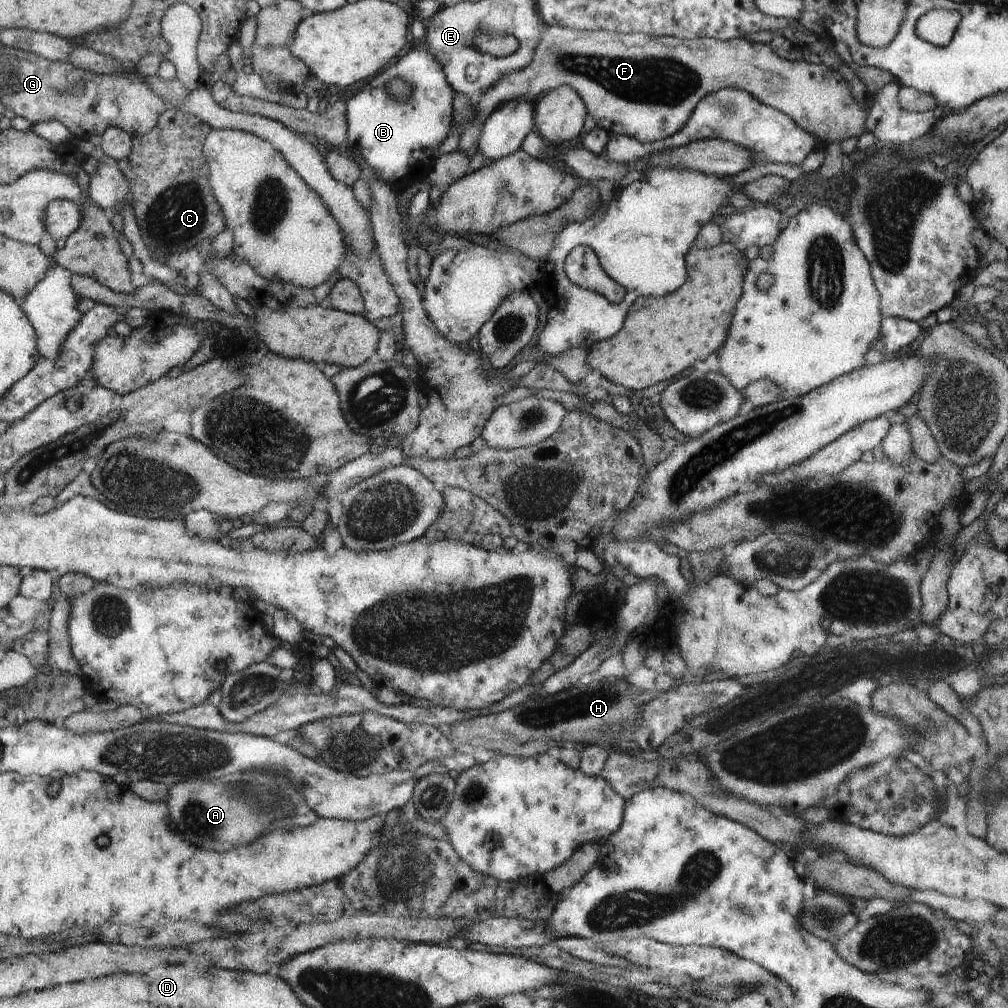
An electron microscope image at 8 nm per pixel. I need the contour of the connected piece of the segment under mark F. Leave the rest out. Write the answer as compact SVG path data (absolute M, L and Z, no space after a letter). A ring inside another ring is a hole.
M548 26L548 28L544 28L544 30L540 32L540 42L538 42L536 52L534 52L534 56L532 56L532 62L530 62L526 68L518 70L518 72L508 72L508 74L504 74L504 76L502 76L502 78L500 78L494 86L490 86L490 88L484 92L484 96L480 98L480 102L472 106L472 108L474 108L474 116L476 116L476 118L472 118L472 120L464 122L464 126L460 124L460 132L457 132L457 129L455 128L455 134L458 135L458 140L460 140L458 149L462 152L462 154L466 154L466 156L470 159L474 156L474 154L476 154L479 150L478 136L481 135L481 128L483 127L484 122L486 122L486 119L490 116L490 114L492 114L492 112L494 112L494 110L496 110L496 108L498 108L498 106L506 104L508 100L528 100L528 102L534 103L547 91L556 90L556 88L560 88L560 86L570 86L570 88L577 90L578 96L580 96L582 102L584 102L584 106L586 106L587 113L594 117L596 126L603 128L612 134L627 134L628 136L643 143L656 142L668 138L672 136L672 134L676 134L678 130L682 130L682 128L684 128L684 124L686 124L688 118L690 118L690 114L692 114L700 100L702 100L704 96L714 94L714 92L718 92L718 90L722 90L723 88L738 87L740 90L748 92L748 94L756 98L758 102L761 102L766 106L771 106L772 108L782 112L782 114L786 114L786 116L790 116L790 118L792 118L792 120L800 126L802 131L812 134L816 142L822 147L826 147L834 142L842 142L852 137L858 139L866 132L866 117L869 113L869 111L864 108L864 103L852 96L851 85L848 83L848 80L840 75L838 70L832 70L832 68L828 68L828 66L824 66L824 64L806 62L806 60L784 60L784 58L780 58L780 56L772 50L772 46L769 46L769 44L753 42L752 40L748 40L748 38L730 39L724 41L712 37L698 37L690 40L684 40L676 39L673 36L637 35L636 32L606 32L605 30L592 32L570 30L570 28L562 28L561 26ZM780 80L782 80L782 82L786 80L786 92L784 92L784 88L780 90Z

